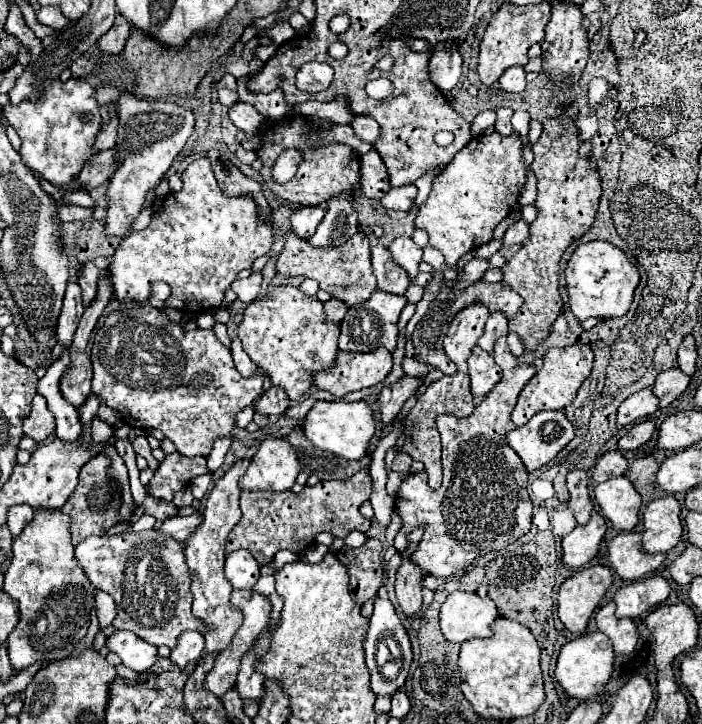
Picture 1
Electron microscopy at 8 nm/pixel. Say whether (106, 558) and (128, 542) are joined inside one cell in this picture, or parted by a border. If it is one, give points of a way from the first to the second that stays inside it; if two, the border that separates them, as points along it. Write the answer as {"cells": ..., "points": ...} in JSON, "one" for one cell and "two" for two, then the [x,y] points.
{"cells":"one","points":[[111,561]]}

